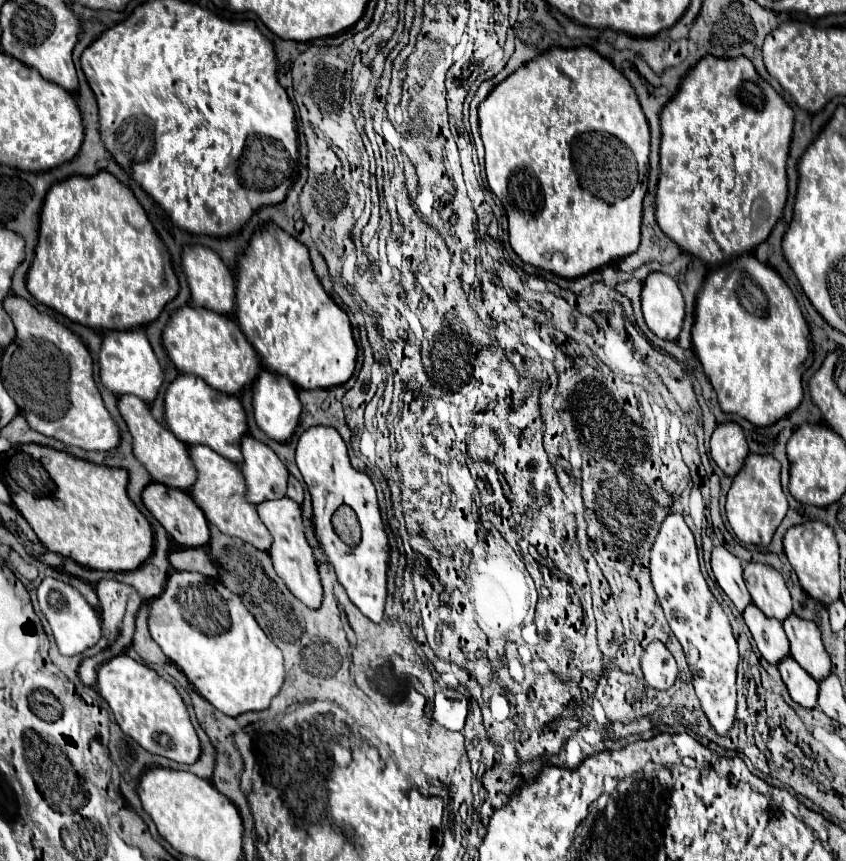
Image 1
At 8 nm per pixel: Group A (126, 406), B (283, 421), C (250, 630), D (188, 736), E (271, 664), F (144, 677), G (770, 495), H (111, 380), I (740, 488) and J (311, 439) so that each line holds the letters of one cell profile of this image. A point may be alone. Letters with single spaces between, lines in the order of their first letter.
A
B
C E
D F
G I
H
J

